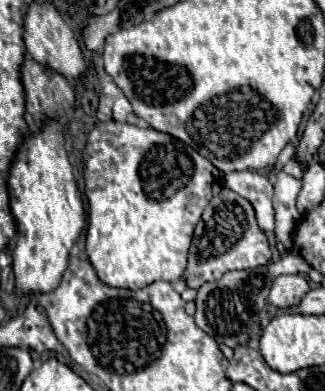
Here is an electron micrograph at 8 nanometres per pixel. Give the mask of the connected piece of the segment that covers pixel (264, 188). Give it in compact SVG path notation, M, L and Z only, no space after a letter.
M245 171L245 173L229 173L225 175L225 185L239 193L241 197L247 197L247 201L253 205L257 223L263 231L273 231L273 183L257 173L257 171Z

